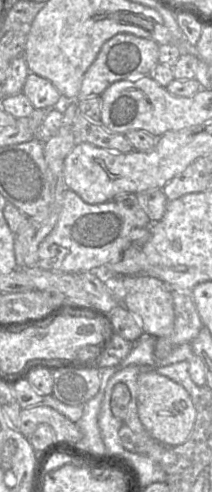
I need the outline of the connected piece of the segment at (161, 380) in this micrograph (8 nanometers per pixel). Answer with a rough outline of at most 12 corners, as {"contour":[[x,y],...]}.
{"contour":[[155,371],[138,377],[137,411],[148,434],[188,440],[196,408]]}

